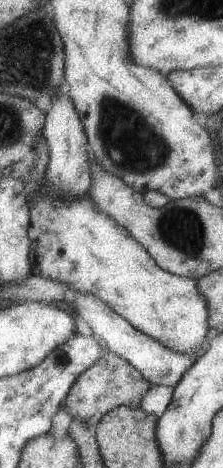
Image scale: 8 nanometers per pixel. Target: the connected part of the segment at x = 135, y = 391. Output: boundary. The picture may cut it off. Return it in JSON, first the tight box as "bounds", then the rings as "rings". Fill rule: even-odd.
{"bounds":[62,350,153,427],"rings":[[[107,350],[94,366],[90,366],[81,374],[62,408],[72,419],[78,418],[89,426],[97,427],[113,408],[122,405],[141,408],[142,400],[152,386],[153,384],[150,384],[150,381],[142,376],[142,372],[134,368],[130,362],[119,354]]]}

